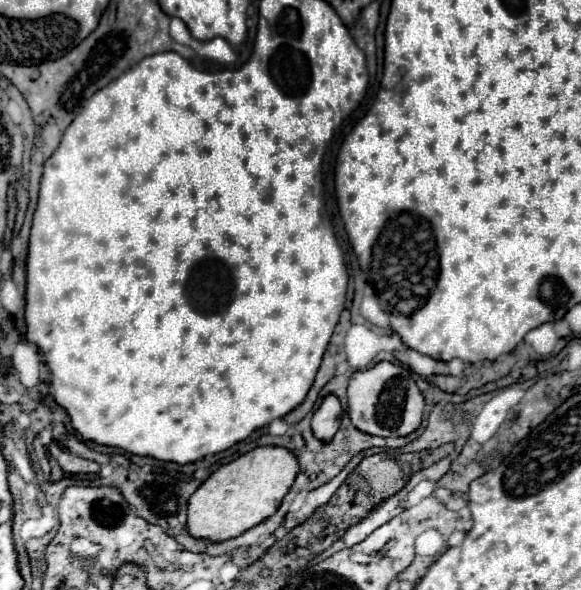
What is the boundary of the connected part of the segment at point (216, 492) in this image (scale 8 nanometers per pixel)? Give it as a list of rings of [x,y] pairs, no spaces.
[[[257,447],[219,467],[191,497],[187,507],[187,531],[195,539],[221,543],[269,519],[297,477],[297,459],[283,447]]]

